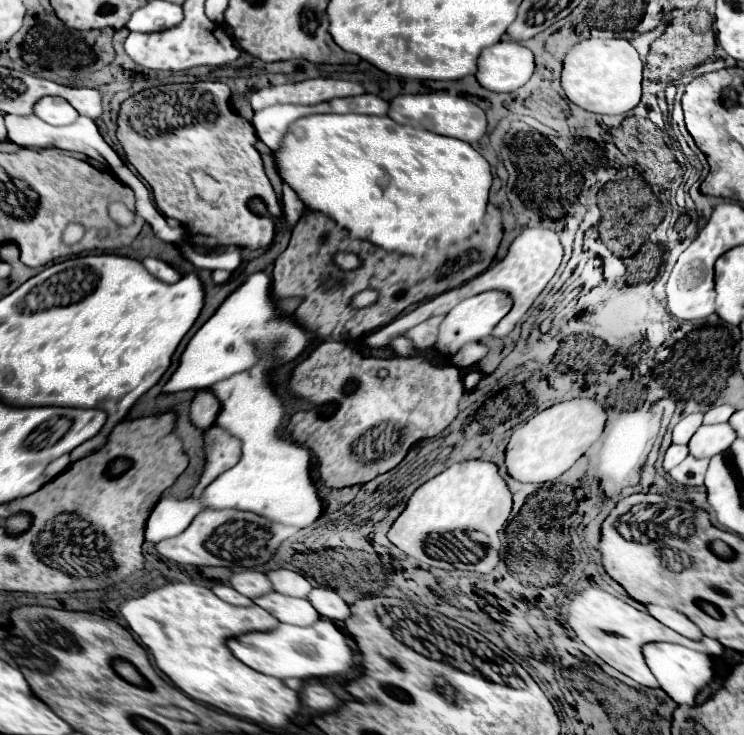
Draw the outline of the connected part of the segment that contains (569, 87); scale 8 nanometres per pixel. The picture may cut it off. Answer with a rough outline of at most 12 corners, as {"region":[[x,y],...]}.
{"region":[[582,40],[562,90],[582,110],[624,114],[642,96],[628,40]]}

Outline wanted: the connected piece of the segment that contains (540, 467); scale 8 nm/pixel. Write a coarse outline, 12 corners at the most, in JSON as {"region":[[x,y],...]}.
{"region":[[588,398],[554,404],[512,432],[518,482],[566,472],[606,422]]}

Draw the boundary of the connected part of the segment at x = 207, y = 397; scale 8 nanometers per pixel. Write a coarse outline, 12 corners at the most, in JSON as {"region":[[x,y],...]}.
{"region":[[210,388],[196,390],[190,418],[204,430],[216,422],[220,400]]}

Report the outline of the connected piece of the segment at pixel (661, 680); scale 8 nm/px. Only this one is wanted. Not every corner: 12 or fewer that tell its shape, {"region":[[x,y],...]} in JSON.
{"region":[[678,644],[642,646],[660,688],[676,702],[716,676],[716,658]]}

